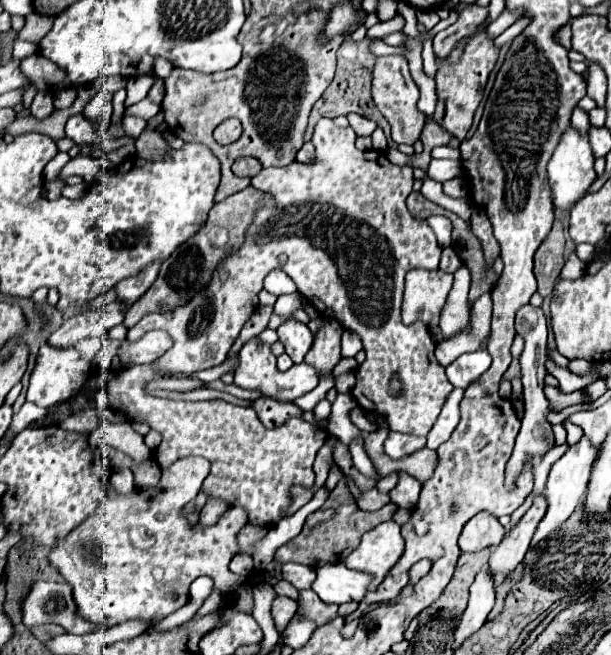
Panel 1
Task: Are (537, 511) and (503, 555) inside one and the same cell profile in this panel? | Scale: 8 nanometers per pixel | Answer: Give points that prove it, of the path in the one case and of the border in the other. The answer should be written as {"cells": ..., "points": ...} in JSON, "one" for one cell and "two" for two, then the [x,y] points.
{"cells":"one","points":[[522,535]]}

